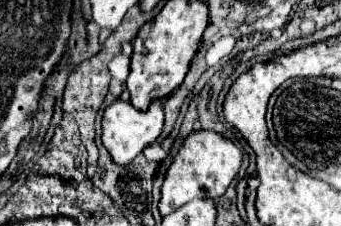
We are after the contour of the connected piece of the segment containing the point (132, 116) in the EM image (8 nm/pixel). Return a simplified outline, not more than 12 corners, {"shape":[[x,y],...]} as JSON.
{"shape":[[117,99],[103,113],[103,145],[127,165],[163,131],[163,103],[137,111]]}

